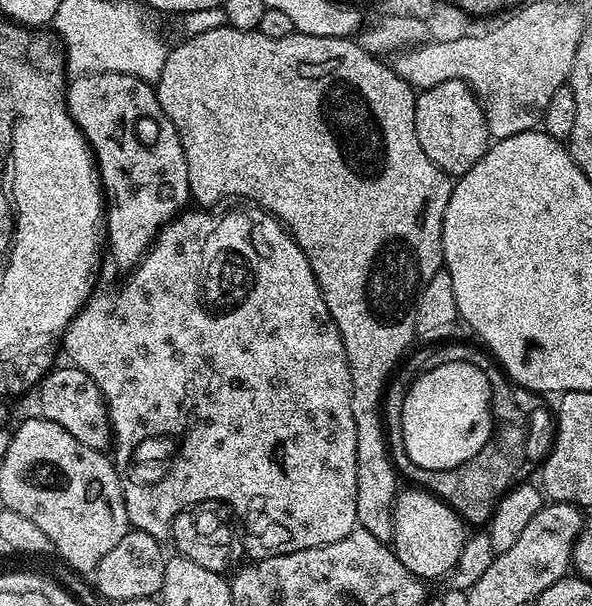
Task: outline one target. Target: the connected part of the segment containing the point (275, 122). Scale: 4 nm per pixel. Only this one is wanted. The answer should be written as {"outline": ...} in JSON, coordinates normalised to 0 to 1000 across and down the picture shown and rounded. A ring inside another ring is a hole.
{"outline":[[[390,41],[356,46],[356,53],[336,53],[311,64],[287,81],[275,106],[275,119],[267,125],[262,147],[275,185],[296,205],[309,238],[309,257],[316,257],[316,297],[324,332],[340,343],[360,343],[365,333],[378,327],[416,327],[421,337],[432,337],[451,353],[461,355],[480,370],[488,388],[505,403],[532,449],[539,482],[552,502],[552,515],[566,528],[576,550],[579,574],[586,581],[586,601],[593,614],[593,686],[600,686],[603,715],[603,797],[600,799],[600,845],[603,866],[627,878],[633,891],[657,898],[664,891],[664,830],[674,814],[674,784],[664,767],[657,729],[652,723],[647,688],[647,658],[650,645],[672,609],[674,599],[686,589],[688,579],[699,569],[704,550],[704,490],[715,482],[721,462],[735,449],[748,444],[745,422],[745,391],[748,389],[748,356],[755,350],[755,330],[762,330],[767,295],[747,284],[715,251],[708,224],[701,218],[701,178],[704,155],[664,117],[655,101],[639,91],[623,89],[595,61],[541,63],[517,56],[495,54],[478,59],[478,66],[458,66],[432,50],[405,50]]]}

